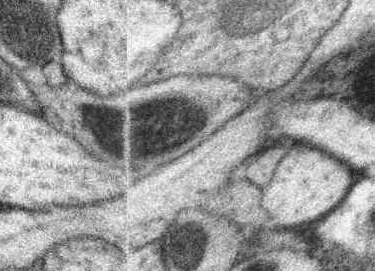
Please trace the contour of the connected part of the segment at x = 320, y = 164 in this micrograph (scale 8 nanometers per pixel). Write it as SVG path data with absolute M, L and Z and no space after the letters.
M298 142L296 146L283 159L263 201L265 209L281 221L279 225L283 225L283 229L318 223L323 217L333 214L355 185L355 173L341 159L306 143Z

